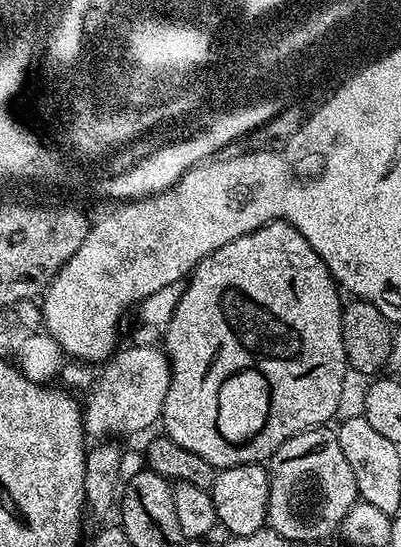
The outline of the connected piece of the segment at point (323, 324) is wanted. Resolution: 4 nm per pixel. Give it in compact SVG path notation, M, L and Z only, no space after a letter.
M269 221L264 227L252 231L248 235L240 235L240 239L232 239L224 243L212 255L208 255L194 268L185 282L182 298L172 315L172 323L164 338L164 352L169 357L171 383L168 395L164 399L160 429L170 442L179 445L184 451L192 451L200 455L200 459L208 459L215 470L236 467L237 465L257 465L269 462L278 448L292 435L300 435L309 429L317 429L330 423L338 404L342 401L342 392L346 389L346 352L342 338L342 311L344 301L338 298L340 286L328 271L326 264L316 255L316 251L287 221Z

